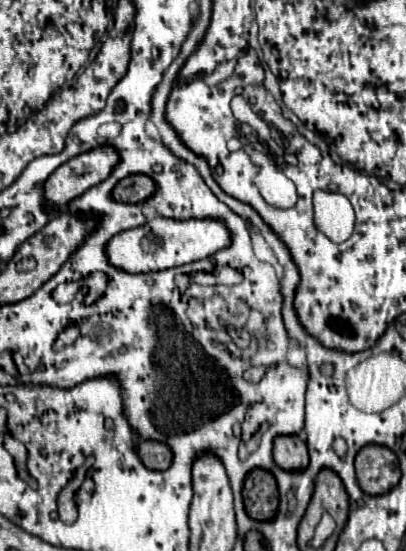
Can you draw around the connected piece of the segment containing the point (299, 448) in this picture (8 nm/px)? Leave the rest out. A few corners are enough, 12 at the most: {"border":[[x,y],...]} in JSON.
{"border":[[277,436],[273,458],[283,470],[309,464],[299,436]]}

